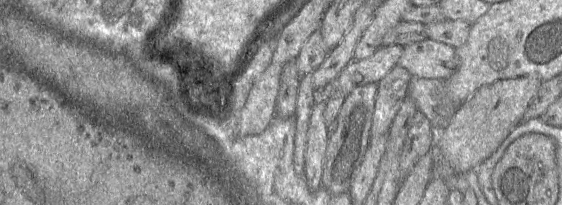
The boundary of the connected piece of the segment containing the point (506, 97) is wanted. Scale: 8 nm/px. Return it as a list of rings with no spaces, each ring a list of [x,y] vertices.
[[[521,76],[498,80],[477,89],[456,109],[445,129],[436,132],[435,146],[441,158],[458,172],[474,171],[522,121],[541,83],[537,77]]]

